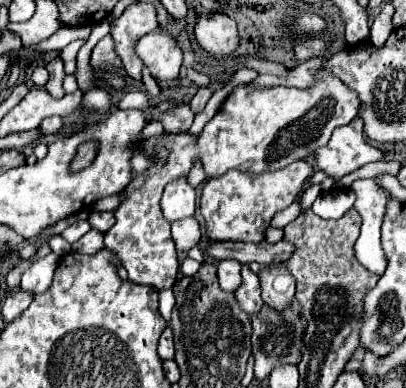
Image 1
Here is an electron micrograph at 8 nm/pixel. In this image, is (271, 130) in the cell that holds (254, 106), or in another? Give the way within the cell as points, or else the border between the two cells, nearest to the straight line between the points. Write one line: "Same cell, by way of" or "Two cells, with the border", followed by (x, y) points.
Same cell, by way of (269, 113)

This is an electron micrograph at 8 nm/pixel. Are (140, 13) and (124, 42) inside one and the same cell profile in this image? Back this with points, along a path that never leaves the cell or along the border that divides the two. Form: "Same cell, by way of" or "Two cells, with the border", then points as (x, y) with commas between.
Same cell, by way of (122, 27)

